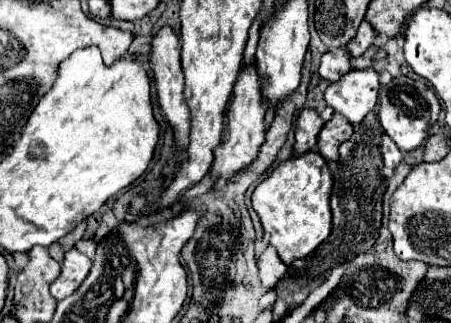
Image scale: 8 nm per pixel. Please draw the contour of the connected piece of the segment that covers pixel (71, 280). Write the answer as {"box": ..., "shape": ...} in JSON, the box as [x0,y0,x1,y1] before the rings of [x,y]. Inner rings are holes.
{"box":[51,248,91,300],"shape":[[[71,248],[69,252],[65,252],[65,260],[61,264],[59,278],[53,280],[53,284],[51,284],[51,294],[57,300],[67,298],[81,286],[81,282],[89,274],[89,270],[91,270],[91,260],[85,254],[81,254],[79,250]]]}

